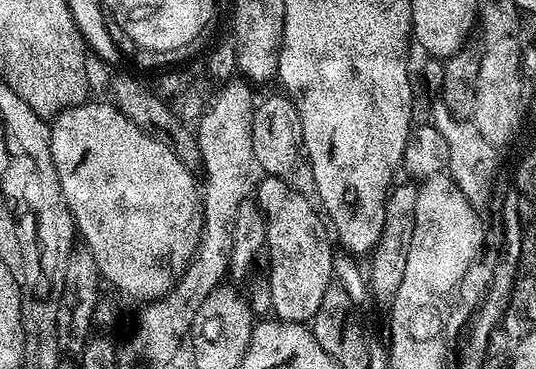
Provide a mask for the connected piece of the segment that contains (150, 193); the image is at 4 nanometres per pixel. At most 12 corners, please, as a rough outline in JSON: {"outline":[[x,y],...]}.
{"outline":[[108,100],[49,154],[98,274],[140,303],[197,254],[194,174]]}

